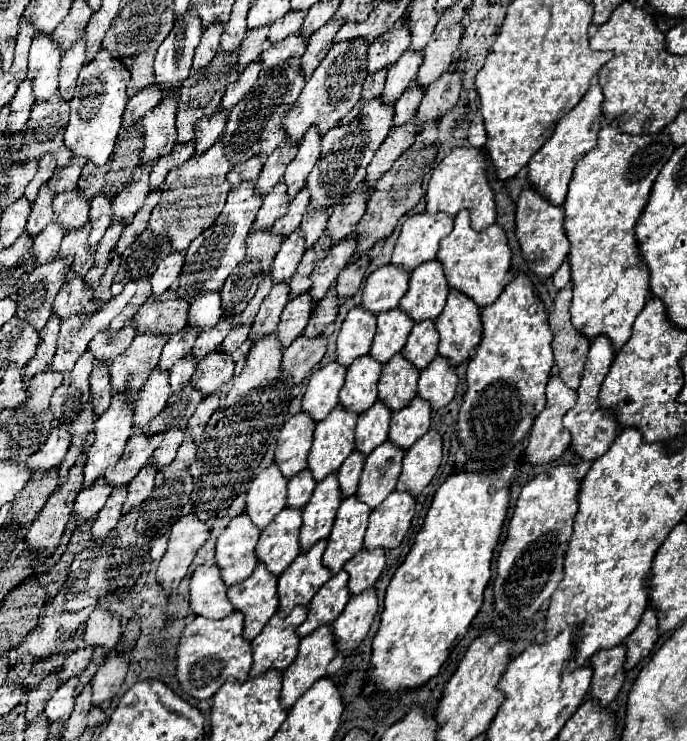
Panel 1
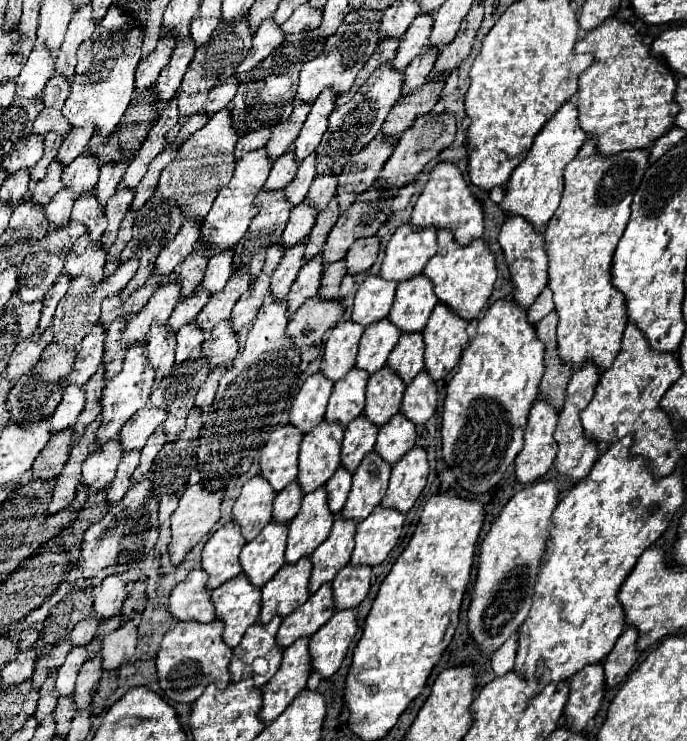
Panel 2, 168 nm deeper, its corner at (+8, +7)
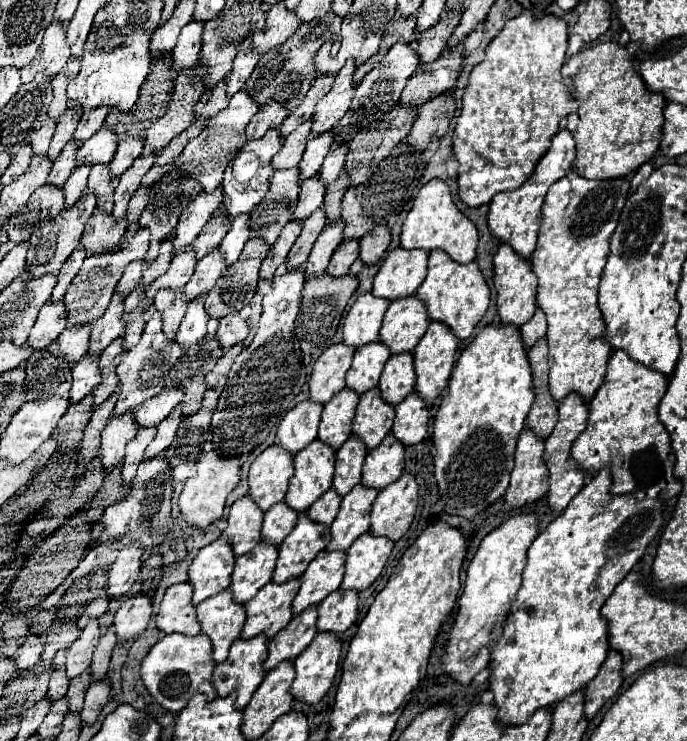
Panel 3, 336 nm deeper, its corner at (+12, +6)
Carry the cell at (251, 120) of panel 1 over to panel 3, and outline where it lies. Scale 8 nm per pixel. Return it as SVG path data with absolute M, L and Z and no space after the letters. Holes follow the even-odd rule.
M328 12L326 16L320 16L320 18L314 18L314 20L306 22L306 24L302 24L284 44L272 48L270 52L266 52L260 58L256 70L252 72L252 76L246 82L248 94L258 98L260 106L264 106L264 102L268 102L270 98L276 98L288 110L294 110L302 102L308 88L312 86L312 82L318 76L316 66L314 66L316 52L322 48L326 38L340 32L340 24L342 24L342 18L336 18L334 12Z

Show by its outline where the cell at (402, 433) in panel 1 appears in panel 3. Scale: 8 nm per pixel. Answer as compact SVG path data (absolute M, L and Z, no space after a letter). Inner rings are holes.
M388 434L376 450L368 452L362 470L362 484L366 488L382 490L388 484L396 482L402 476L402 472L404 472L404 446L400 446L400 442L396 442L396 438Z

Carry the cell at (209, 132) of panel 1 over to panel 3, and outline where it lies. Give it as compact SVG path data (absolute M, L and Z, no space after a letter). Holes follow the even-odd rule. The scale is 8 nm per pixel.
M250 48L250 50L244 50L244 52L240 52L240 54L236 56L236 62L234 62L232 74L228 76L228 90L226 90L228 96L234 96L238 90L244 88L248 76L252 74L254 66L258 64L260 56L262 56L262 52L252 50L252 48Z

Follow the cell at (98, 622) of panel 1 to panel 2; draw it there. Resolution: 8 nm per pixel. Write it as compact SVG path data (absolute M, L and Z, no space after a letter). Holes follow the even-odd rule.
M106 577L102 585L96 589L96 599L94 599L94 613L102 619L108 621L116 613L122 611L122 603L126 599L126 585L118 581L116 577Z

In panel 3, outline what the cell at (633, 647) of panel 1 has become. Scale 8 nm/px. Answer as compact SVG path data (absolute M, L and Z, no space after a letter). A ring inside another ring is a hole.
M610 652L608 658L604 660L600 672L596 674L596 678L586 686L584 690L584 718L592 720L596 716L596 712L604 706L604 702L608 702L610 698L614 698L622 686L622 658L616 652Z

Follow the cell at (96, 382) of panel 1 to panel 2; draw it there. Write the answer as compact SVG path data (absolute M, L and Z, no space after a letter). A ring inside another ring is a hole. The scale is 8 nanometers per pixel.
M116 321L108 327L106 331L106 339L104 339L104 367L106 367L106 375L104 375L104 381L112 379L114 375L120 373L122 369L122 361L124 361L124 345L120 345L120 329L124 329L124 321Z

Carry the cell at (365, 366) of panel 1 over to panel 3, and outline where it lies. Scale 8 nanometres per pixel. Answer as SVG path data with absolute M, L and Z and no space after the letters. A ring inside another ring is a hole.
M344 388L340 394L336 394L322 410L318 438L324 440L324 444L338 450L352 434L350 430L352 430L356 406L358 406L356 392Z

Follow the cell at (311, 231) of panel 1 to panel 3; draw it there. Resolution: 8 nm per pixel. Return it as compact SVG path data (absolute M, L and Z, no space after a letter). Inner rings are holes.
M344 142L344 144L340 144L328 152L328 156L322 164L322 170L320 170L320 178L324 184L332 184L338 178L338 174L344 168L346 154L348 154L348 142Z

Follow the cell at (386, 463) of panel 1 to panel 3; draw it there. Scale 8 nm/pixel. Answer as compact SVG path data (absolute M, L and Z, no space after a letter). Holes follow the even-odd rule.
M358 484L342 498L340 512L330 526L332 540L326 548L328 552L348 550L360 534L370 530L370 510L376 496L378 490L368 490L362 484Z

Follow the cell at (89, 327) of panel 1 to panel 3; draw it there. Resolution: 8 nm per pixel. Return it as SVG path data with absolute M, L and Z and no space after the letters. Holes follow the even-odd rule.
M140 228L132 238L124 240L124 242L118 242L116 246L112 246L108 250L88 254L88 258L84 260L80 272L74 276L74 280L68 286L68 292L64 296L64 302L68 306L68 320L66 320L66 324L68 326L78 326L78 324L84 324L84 322L98 320L104 314L104 310L108 308L110 298L114 296L114 288L116 288L118 280L124 274L124 268L134 258L144 256L148 246L150 246L150 232L148 232L148 228Z

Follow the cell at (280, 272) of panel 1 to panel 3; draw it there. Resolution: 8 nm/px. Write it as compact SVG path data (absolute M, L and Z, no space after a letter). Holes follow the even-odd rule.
M312 176L312 178L304 180L300 198L298 198L298 206L294 210L294 218L302 220L302 218L308 218L308 214L312 214L314 210L318 210L324 202L324 192L326 192L326 188L320 182L320 176Z

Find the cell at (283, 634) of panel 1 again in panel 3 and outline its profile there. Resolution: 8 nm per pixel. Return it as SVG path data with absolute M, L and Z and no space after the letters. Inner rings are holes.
M258 634L250 640L238 638L230 646L228 660L216 664L212 672L216 694L220 698L226 698L236 692L236 710L242 710L264 678L262 662L266 660L266 656L268 648L264 634Z

